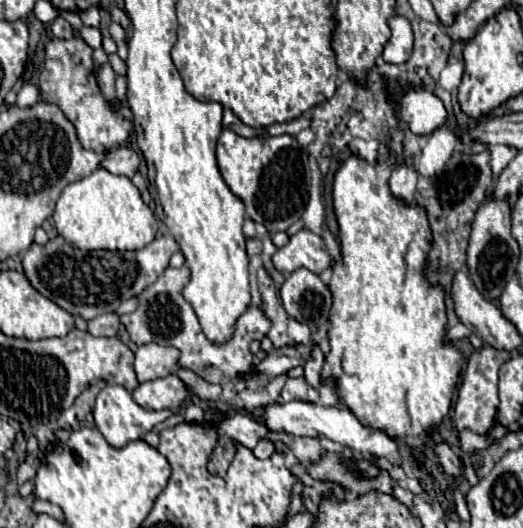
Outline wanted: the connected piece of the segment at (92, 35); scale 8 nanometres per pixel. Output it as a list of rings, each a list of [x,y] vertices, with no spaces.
[[[81,28],[79,34],[91,48],[101,48],[101,32],[99,28]]]

